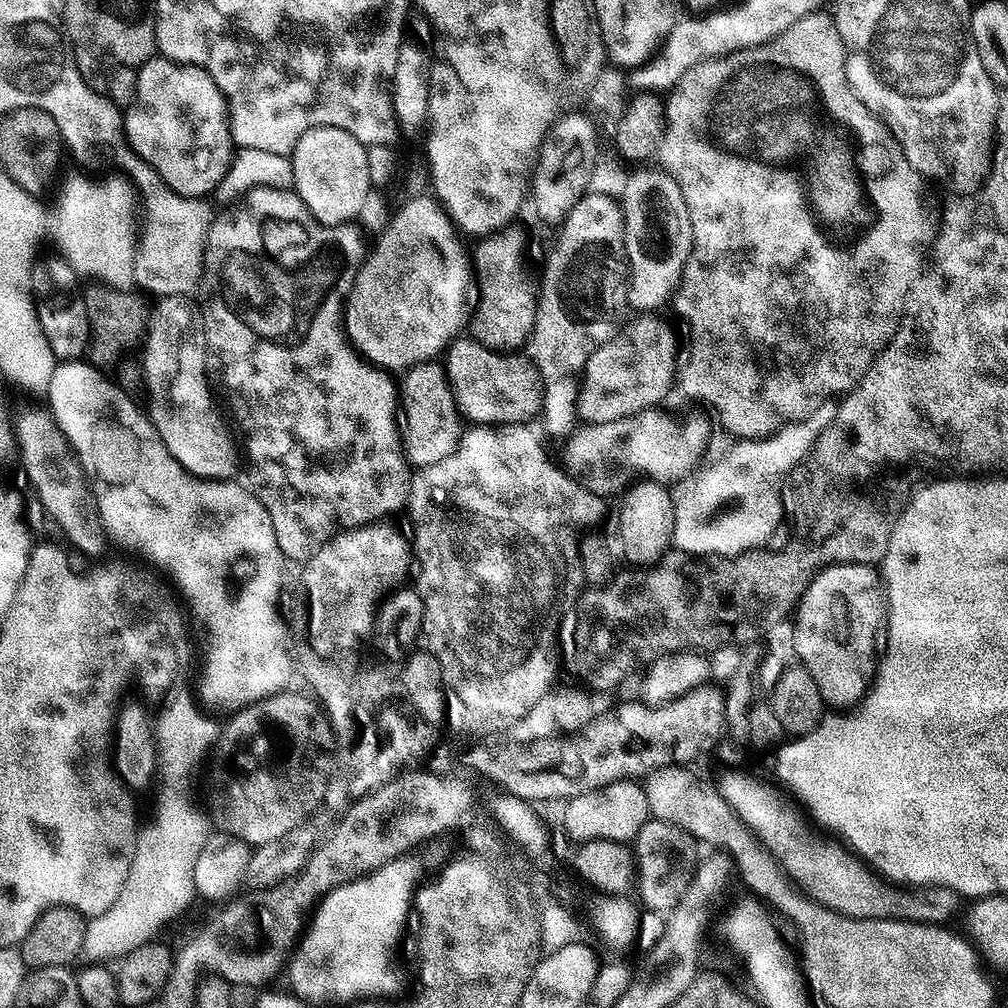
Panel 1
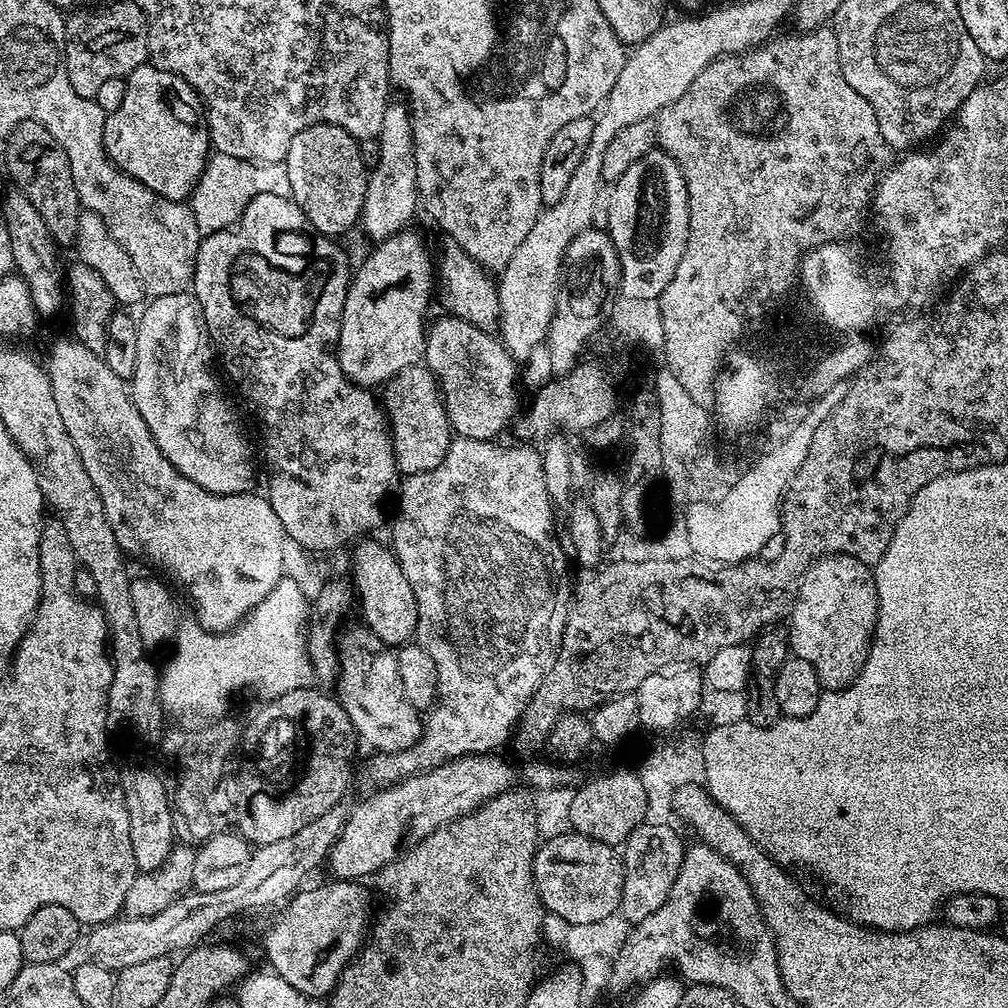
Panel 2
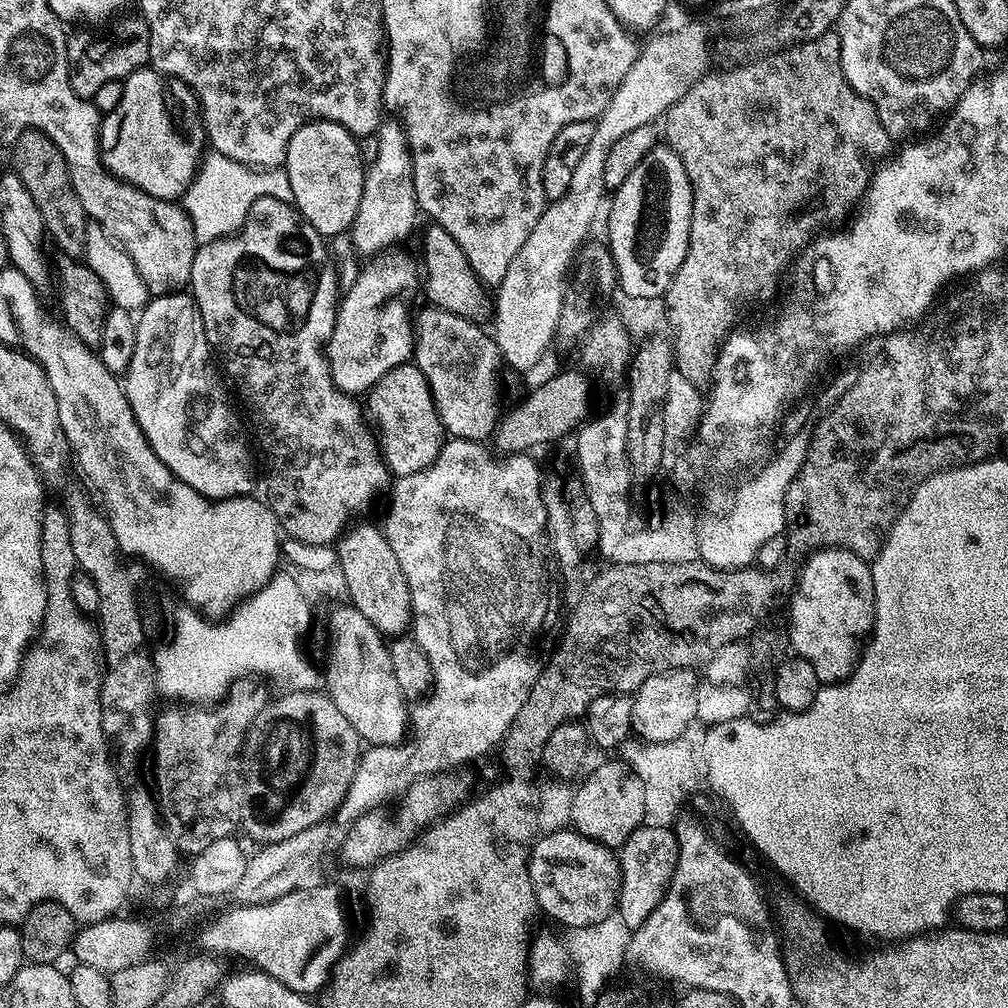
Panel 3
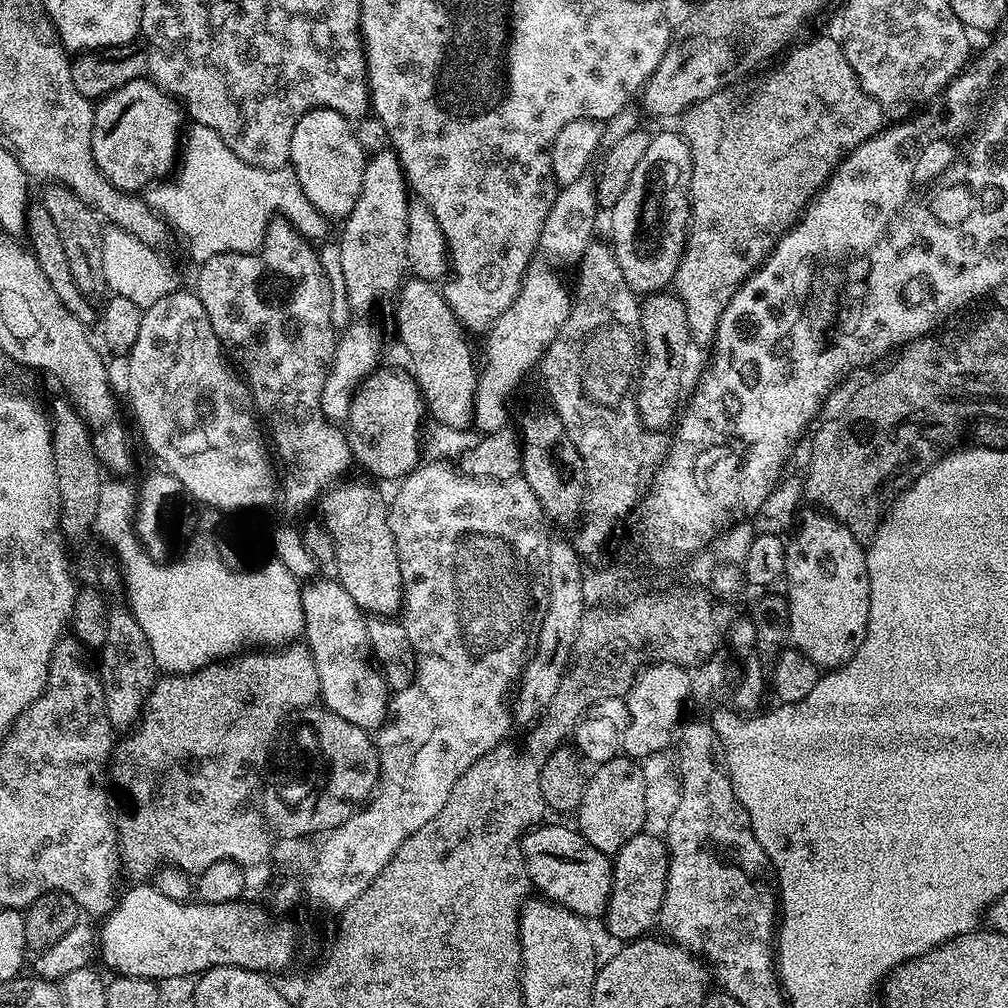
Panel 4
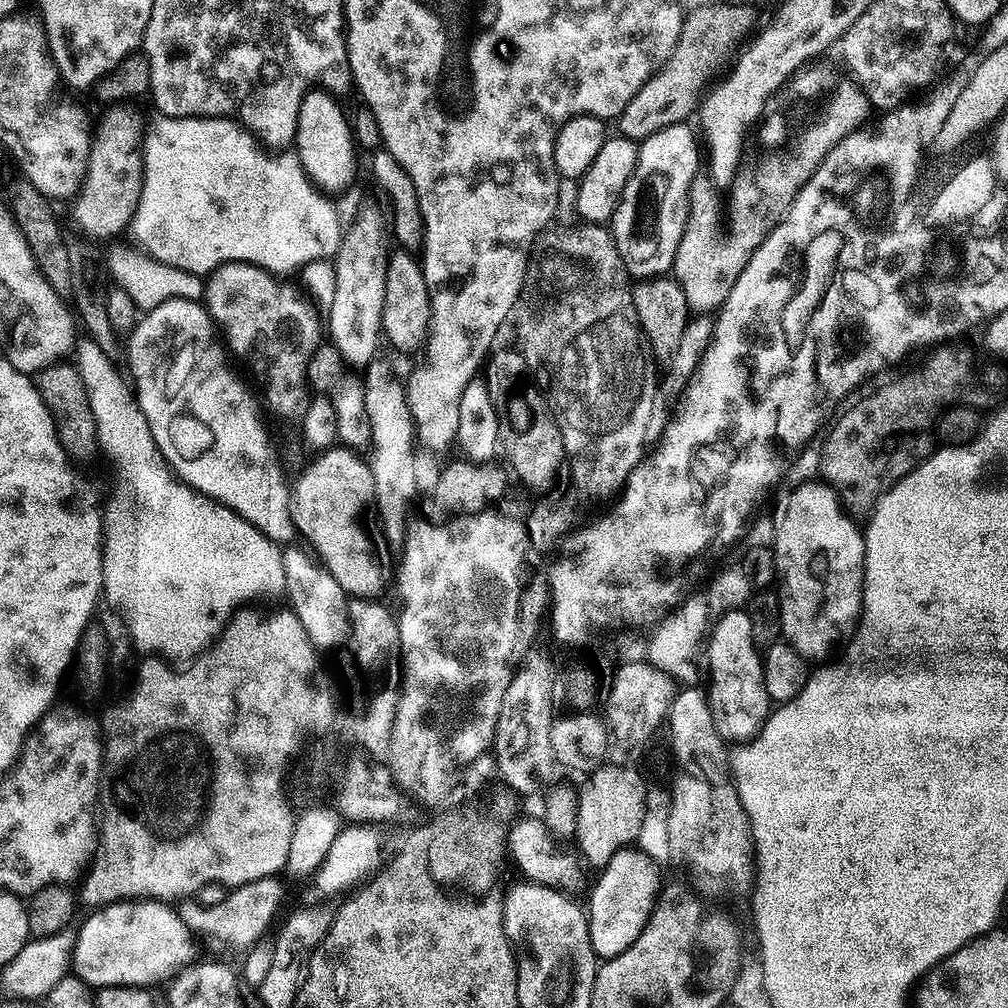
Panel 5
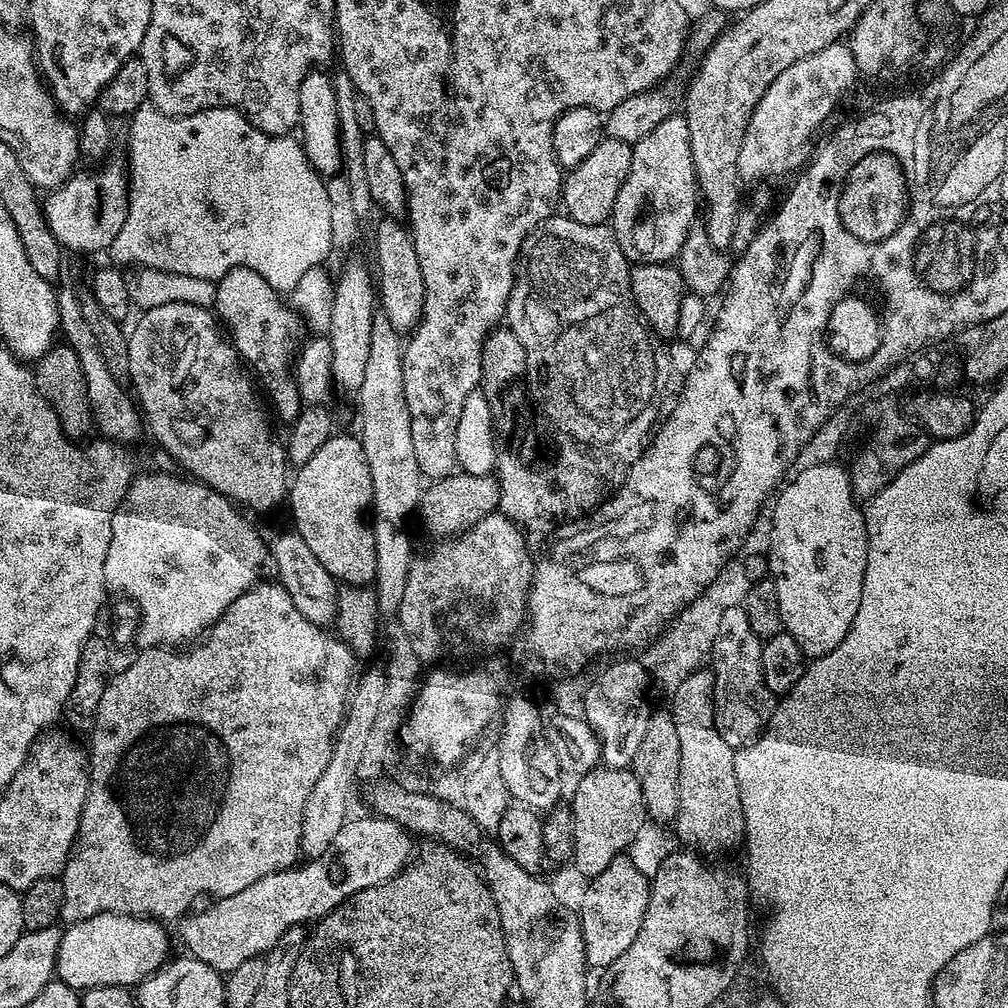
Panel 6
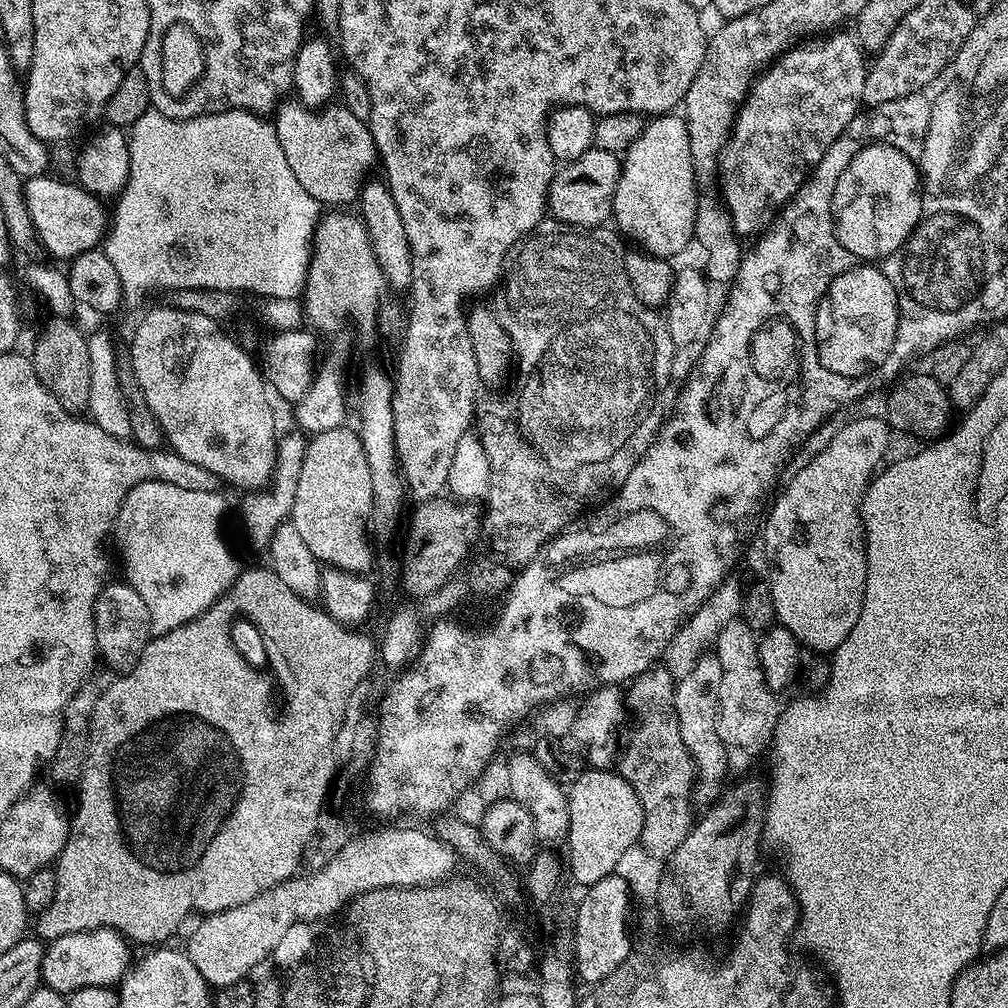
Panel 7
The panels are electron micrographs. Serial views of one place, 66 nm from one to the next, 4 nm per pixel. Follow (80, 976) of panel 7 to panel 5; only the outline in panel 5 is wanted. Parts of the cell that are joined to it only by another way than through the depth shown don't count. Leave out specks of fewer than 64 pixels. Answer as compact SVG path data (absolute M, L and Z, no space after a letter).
M153 895L120 897L91 912L94 913L83 919L77 929L79 951L72 960L74 972L101 990L116 986L155 987L154 984L166 981L190 965L196 956L195 933L182 920L180 909L171 900Z

